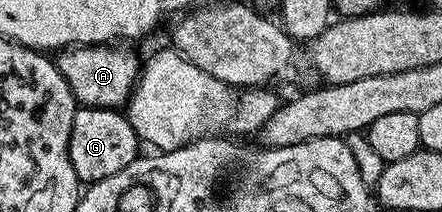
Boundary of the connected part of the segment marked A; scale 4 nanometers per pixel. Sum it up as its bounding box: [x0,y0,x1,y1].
[57,44,140,110]

